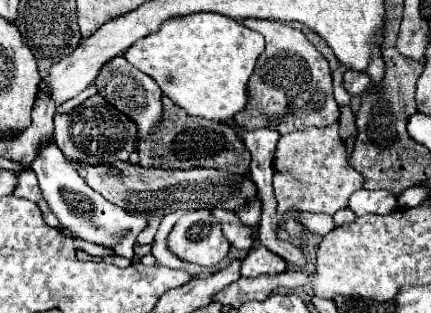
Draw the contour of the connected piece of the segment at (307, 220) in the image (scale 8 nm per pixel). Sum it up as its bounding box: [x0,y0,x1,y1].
[288,211,335,236]

